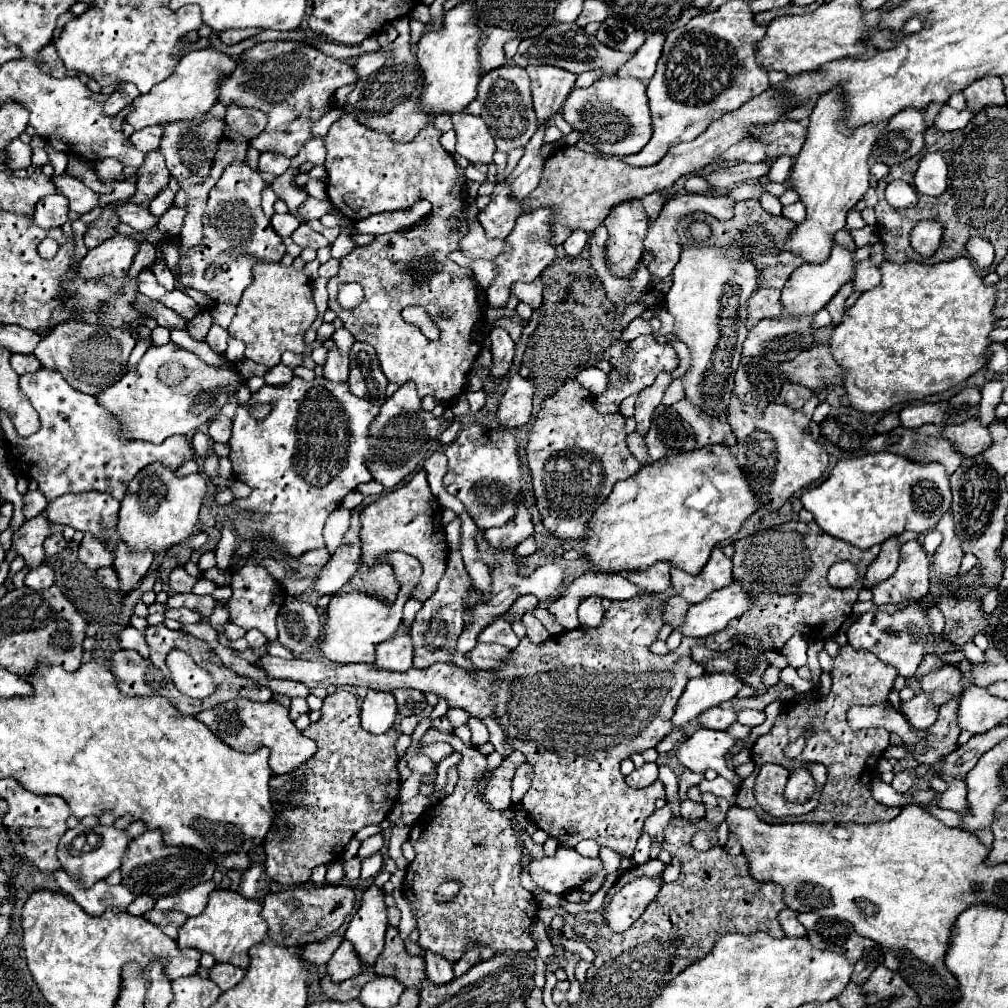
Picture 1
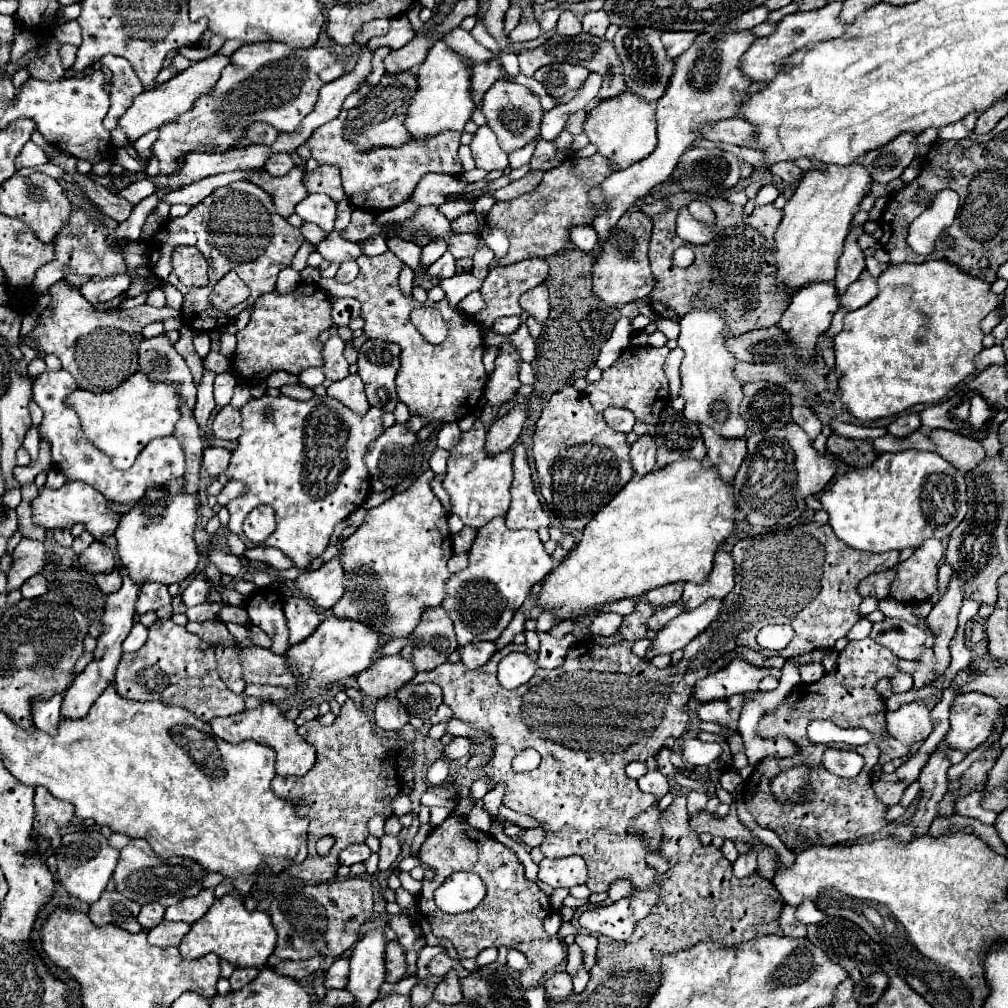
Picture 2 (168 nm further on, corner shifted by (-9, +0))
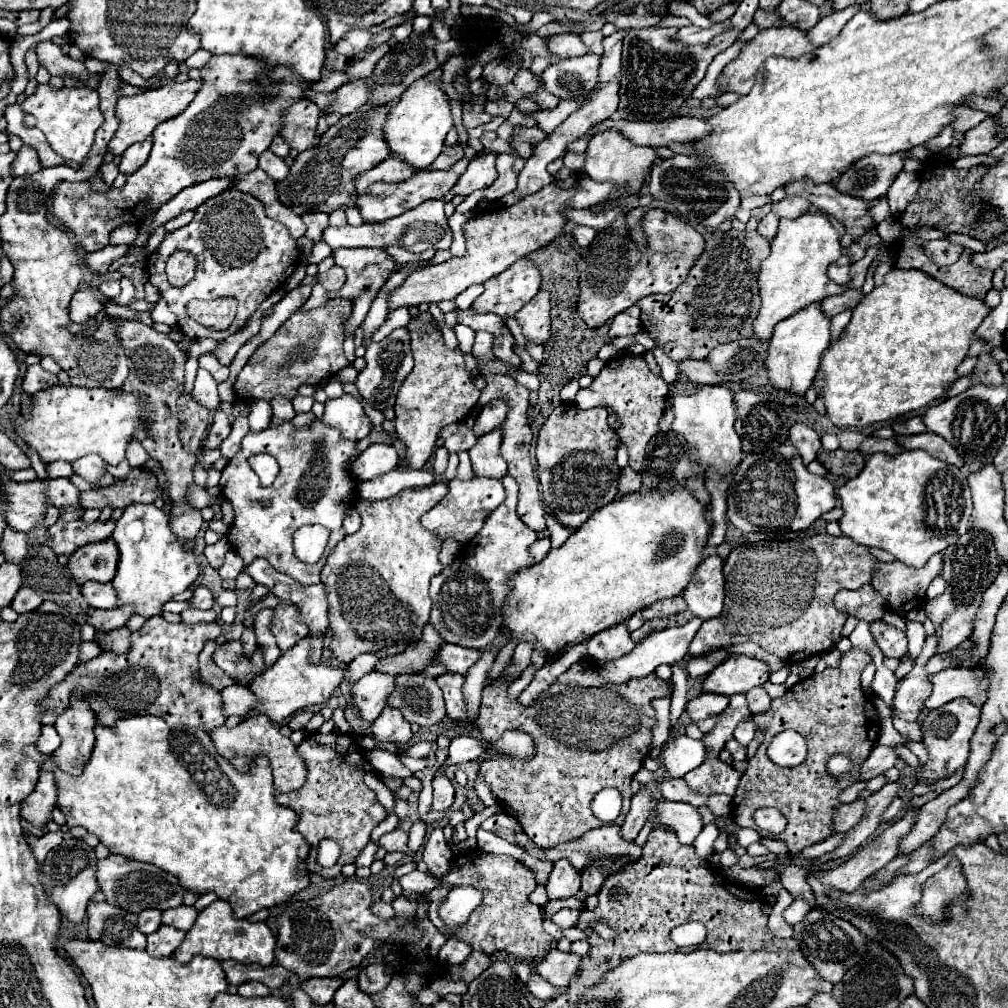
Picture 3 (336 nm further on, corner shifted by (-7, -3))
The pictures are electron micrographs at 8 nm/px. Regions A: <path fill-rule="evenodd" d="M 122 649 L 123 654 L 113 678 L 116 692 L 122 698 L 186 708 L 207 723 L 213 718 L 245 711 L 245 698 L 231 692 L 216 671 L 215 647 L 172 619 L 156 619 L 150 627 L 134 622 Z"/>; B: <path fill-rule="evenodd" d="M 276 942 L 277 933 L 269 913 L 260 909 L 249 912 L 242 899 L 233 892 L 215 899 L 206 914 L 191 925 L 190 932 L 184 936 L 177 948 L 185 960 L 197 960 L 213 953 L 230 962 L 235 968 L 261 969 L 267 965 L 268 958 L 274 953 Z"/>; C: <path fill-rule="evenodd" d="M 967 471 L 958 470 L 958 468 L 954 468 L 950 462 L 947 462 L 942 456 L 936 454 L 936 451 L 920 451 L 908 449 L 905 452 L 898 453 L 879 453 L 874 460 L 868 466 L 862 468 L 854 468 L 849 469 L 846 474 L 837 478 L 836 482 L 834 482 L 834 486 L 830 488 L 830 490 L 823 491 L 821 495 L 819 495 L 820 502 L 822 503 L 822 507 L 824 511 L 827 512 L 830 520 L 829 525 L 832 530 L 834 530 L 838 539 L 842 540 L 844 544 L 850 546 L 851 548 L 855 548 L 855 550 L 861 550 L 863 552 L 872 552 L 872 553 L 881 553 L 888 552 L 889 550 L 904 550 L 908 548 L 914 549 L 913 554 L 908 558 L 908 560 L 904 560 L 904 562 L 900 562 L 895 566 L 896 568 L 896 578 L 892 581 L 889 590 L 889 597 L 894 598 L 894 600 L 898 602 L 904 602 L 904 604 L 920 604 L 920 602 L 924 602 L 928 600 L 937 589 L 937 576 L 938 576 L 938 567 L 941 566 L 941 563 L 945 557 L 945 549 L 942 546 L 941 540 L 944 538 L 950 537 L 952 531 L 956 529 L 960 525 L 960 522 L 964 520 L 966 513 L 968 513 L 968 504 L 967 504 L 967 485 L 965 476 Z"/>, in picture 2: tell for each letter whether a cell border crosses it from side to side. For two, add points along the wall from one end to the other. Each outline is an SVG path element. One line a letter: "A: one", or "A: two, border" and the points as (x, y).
A: two, border (148, 627), (147, 638), (143, 644), (135, 651), (123, 653)
B: one
C: two, border (940, 540), (928, 538), (914, 549)

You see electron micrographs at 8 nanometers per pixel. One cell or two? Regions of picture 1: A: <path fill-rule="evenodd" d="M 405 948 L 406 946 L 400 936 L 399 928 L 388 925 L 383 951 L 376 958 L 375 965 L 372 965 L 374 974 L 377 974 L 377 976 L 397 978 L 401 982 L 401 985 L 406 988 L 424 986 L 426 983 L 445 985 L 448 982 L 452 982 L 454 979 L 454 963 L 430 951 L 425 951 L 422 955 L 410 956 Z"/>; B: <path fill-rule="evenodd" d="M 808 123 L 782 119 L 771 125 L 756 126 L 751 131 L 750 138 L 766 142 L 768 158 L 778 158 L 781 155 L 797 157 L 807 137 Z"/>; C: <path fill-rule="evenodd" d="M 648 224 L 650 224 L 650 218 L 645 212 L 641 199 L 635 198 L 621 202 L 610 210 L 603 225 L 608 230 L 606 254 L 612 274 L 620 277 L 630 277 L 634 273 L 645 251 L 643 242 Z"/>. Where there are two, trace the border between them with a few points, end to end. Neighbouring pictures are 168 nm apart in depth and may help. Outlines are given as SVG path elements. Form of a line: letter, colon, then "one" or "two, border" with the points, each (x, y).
A: two, border (422, 955), (425, 969), (428, 982)
B: one
C: one

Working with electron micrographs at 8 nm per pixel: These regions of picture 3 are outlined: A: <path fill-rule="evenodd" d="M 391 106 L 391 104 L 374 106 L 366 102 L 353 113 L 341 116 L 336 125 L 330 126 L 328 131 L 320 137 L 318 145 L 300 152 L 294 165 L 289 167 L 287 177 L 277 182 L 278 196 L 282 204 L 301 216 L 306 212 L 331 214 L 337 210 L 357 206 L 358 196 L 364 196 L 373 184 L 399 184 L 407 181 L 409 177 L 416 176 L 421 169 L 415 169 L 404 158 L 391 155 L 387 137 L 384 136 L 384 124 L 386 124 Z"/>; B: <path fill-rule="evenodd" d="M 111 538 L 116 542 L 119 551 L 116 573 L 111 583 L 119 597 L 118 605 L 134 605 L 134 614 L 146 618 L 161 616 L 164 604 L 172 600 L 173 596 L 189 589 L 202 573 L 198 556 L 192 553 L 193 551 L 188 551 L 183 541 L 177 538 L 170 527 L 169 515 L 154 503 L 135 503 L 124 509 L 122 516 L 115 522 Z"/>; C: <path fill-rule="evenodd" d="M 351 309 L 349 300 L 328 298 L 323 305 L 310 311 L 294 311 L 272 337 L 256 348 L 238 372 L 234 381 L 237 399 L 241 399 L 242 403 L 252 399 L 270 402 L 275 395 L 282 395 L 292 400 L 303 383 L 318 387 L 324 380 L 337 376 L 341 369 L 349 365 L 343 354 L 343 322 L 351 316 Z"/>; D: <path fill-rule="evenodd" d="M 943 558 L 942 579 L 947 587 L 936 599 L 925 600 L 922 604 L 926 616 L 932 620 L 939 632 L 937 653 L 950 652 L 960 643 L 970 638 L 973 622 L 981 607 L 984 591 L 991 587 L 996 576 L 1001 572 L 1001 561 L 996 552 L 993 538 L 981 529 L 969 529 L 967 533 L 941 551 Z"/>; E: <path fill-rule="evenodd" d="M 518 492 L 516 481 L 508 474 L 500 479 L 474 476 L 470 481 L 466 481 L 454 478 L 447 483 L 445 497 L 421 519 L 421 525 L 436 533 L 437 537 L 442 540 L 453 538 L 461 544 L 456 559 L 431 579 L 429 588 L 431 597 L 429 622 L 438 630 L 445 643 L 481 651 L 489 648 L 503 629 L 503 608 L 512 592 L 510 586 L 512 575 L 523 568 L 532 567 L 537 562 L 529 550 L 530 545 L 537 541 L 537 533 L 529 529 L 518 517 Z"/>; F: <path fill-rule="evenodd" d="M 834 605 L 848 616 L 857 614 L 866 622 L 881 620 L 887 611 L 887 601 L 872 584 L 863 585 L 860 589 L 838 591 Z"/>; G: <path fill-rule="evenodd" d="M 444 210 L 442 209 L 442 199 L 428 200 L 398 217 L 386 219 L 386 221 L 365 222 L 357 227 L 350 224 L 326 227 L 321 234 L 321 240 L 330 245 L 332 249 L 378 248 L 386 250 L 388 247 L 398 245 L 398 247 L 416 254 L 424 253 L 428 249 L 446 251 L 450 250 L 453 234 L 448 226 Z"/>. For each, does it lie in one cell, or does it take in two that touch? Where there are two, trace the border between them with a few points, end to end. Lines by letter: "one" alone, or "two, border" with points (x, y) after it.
A: two, border (391, 155), (374, 166), (362, 170), (352, 179), (352, 187), (357, 196)
B: one
C: one
D: one
E: two, border (501, 477), (505, 498), (486, 517), (483, 525), (474, 536), (461, 544)
F: one
G: one

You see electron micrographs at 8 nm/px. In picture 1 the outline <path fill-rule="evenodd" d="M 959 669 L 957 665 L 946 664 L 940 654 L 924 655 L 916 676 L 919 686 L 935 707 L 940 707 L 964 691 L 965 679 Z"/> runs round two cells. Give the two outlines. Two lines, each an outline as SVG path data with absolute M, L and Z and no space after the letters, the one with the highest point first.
M940 654L924 655L923 661L916 670L916 676L924 675L929 671L941 670L944 666L948 666L948 664L941 659Z
M948 665L941 670L929 671L929 673L917 676L919 686L935 707L940 707L950 698L964 691L965 679L959 669L957 665Z

